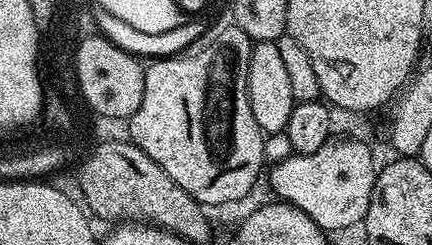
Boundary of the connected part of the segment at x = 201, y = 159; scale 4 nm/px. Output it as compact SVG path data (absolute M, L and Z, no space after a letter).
M228 25L228 27L215 27L204 30L197 41L193 41L187 48L178 55L170 57L159 57L154 60L152 67L145 70L145 97L141 97L141 105L137 113L133 113L129 120L131 126L130 142L140 147L149 155L181 187L186 193L192 195L201 204L208 208L215 207L218 203L235 203L238 199L243 199L255 187L255 182L259 179L263 167L265 171L265 160L263 157L263 131L253 121L253 109L249 109L249 89L247 88L247 78L249 77L249 57L253 40L249 38L239 27Z

